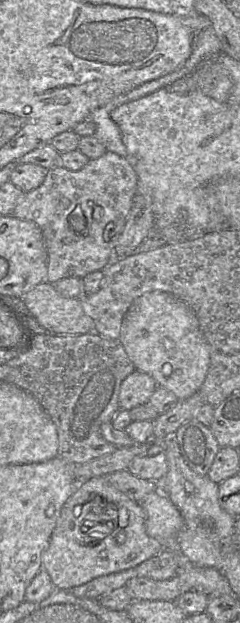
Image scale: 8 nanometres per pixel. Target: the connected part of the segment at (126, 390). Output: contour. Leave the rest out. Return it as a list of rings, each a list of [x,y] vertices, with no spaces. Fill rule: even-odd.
[[[135,370],[121,383],[119,392],[120,409],[130,410],[149,401],[157,388],[157,382],[149,374]]]

